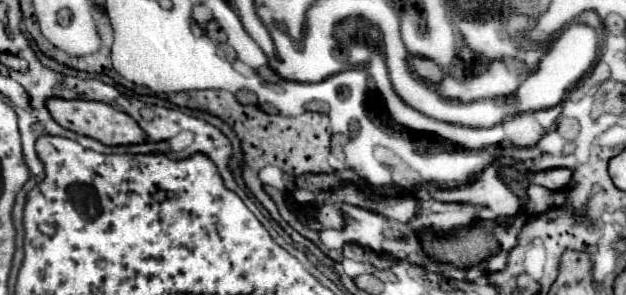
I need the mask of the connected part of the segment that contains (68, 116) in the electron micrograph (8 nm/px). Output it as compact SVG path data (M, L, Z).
M48 99L46 107L48 107L50 115L62 127L66 127L74 133L92 137L104 145L142 145L142 143L146 143L146 135L144 135L144 131L140 131L140 125L130 115L124 115L124 111L120 111L108 103L86 101L86 99L74 99L74 101Z

